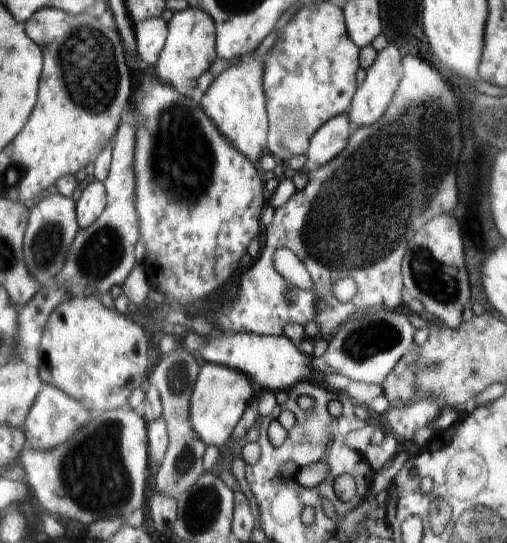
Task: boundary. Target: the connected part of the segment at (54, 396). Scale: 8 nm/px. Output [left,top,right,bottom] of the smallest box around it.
[21,385,93,450]

